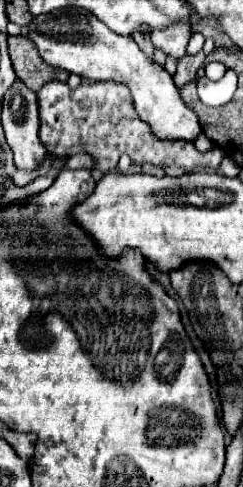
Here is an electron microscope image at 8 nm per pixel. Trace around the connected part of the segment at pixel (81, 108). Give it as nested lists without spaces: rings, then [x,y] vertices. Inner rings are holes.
[[[51,81],[35,95],[39,103],[41,139],[47,153],[53,157],[67,159],[75,153],[89,153],[95,161],[95,169],[107,173],[115,171],[119,157],[127,153],[137,165],[159,163],[167,175],[183,175],[205,167],[219,167],[223,159],[223,151],[219,147],[199,153],[193,143],[155,139],[151,127],[139,119],[129,89],[121,83],[81,83],[77,89],[69,89],[67,83]]]

